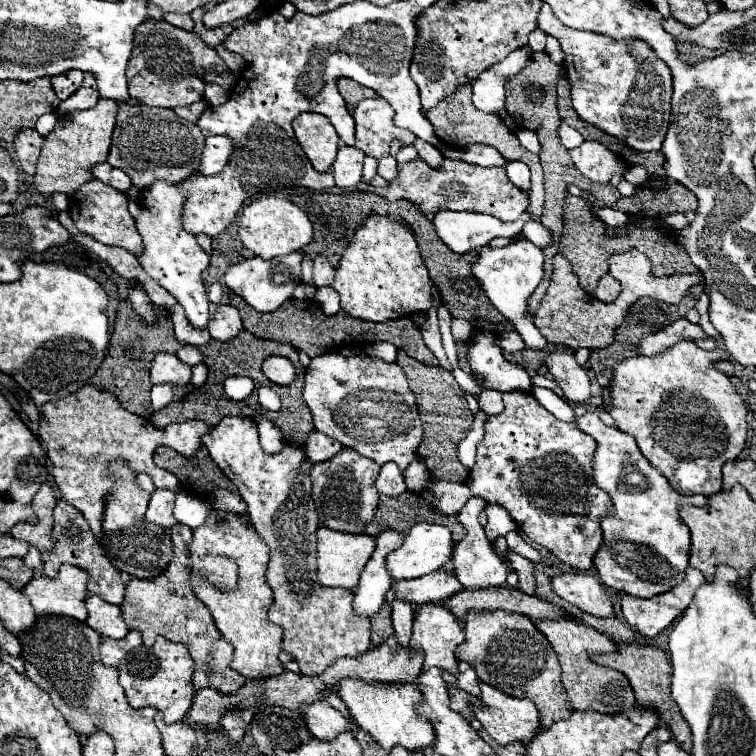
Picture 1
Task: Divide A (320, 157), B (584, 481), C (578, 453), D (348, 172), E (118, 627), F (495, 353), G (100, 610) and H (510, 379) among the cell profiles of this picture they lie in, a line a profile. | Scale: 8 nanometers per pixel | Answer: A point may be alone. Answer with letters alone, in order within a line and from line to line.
A
B C
D
E G
F H

